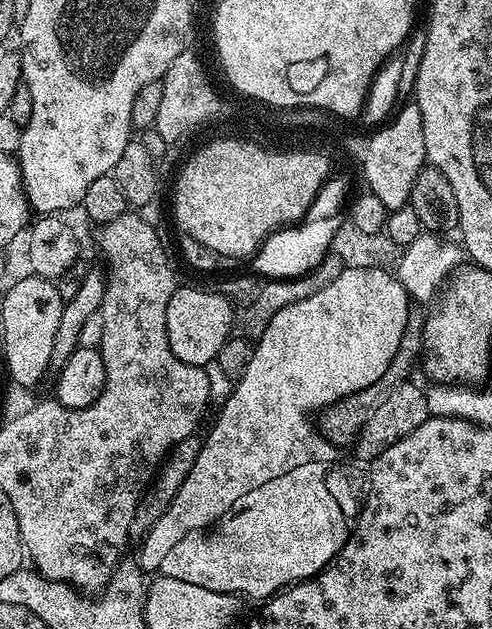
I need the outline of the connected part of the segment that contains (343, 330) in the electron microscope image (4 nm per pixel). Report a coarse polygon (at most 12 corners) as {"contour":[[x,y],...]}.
{"contour":[[344,268],[282,307],[231,397],[340,400],[383,380],[410,298]]}

